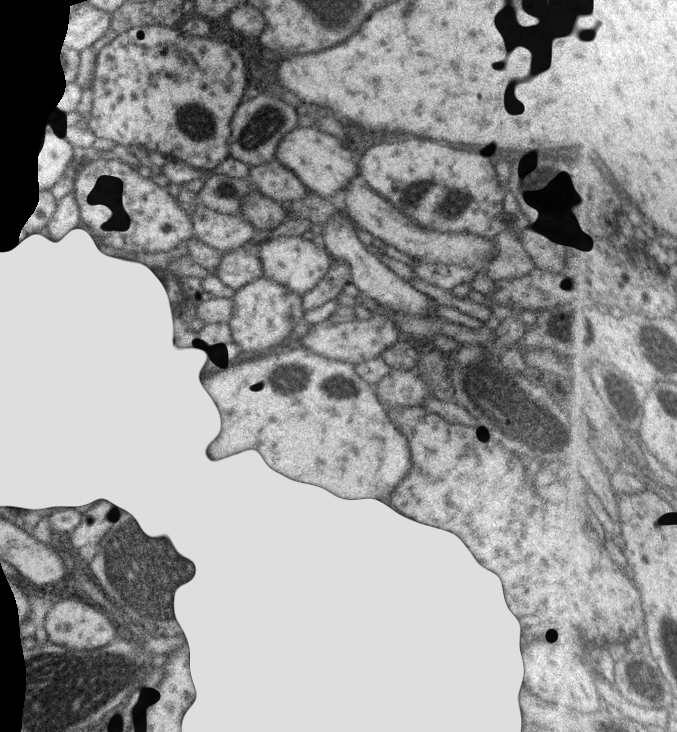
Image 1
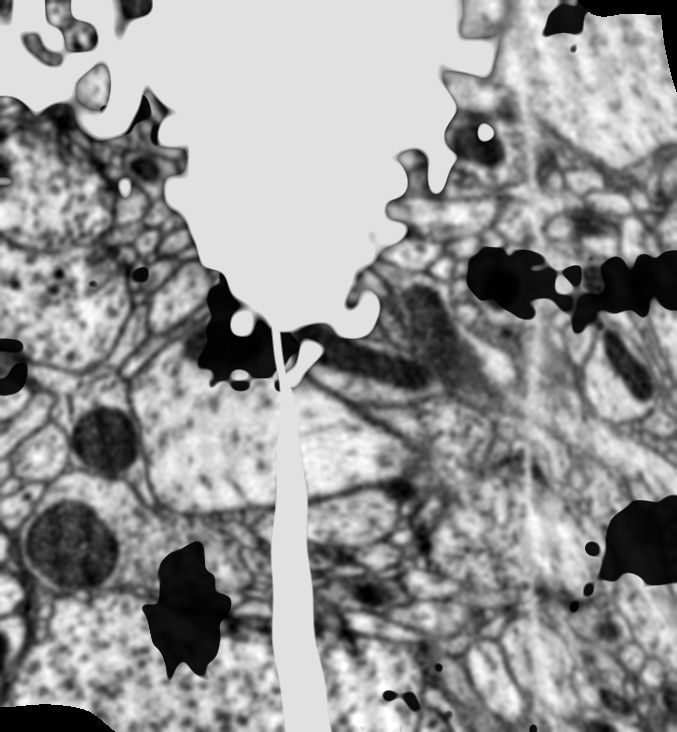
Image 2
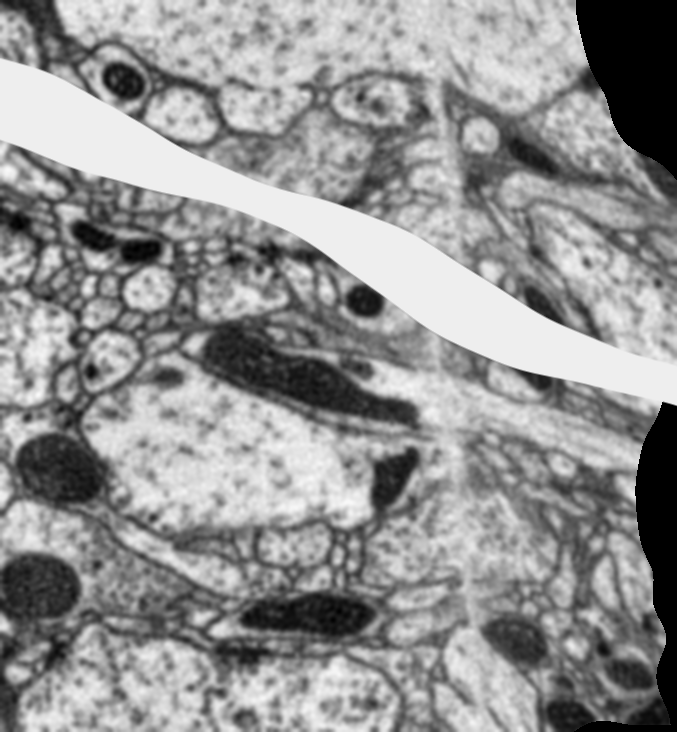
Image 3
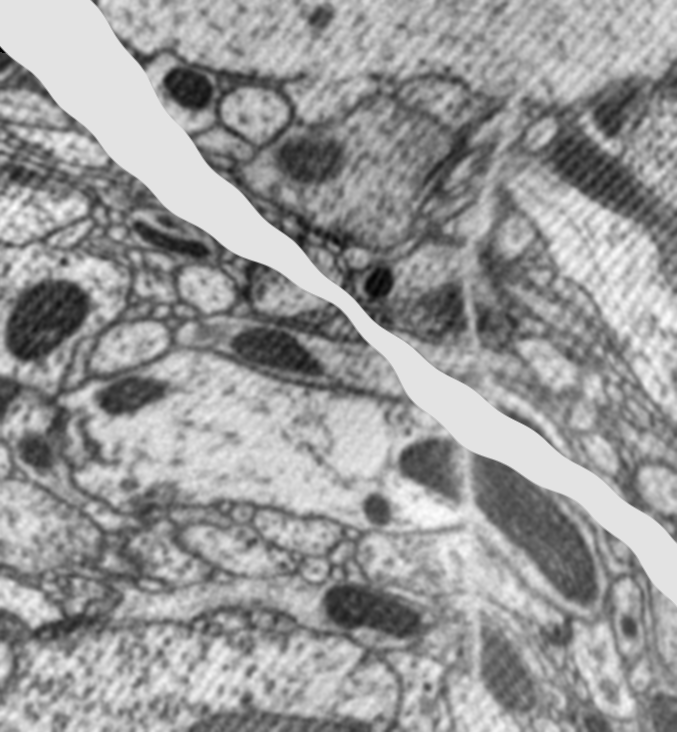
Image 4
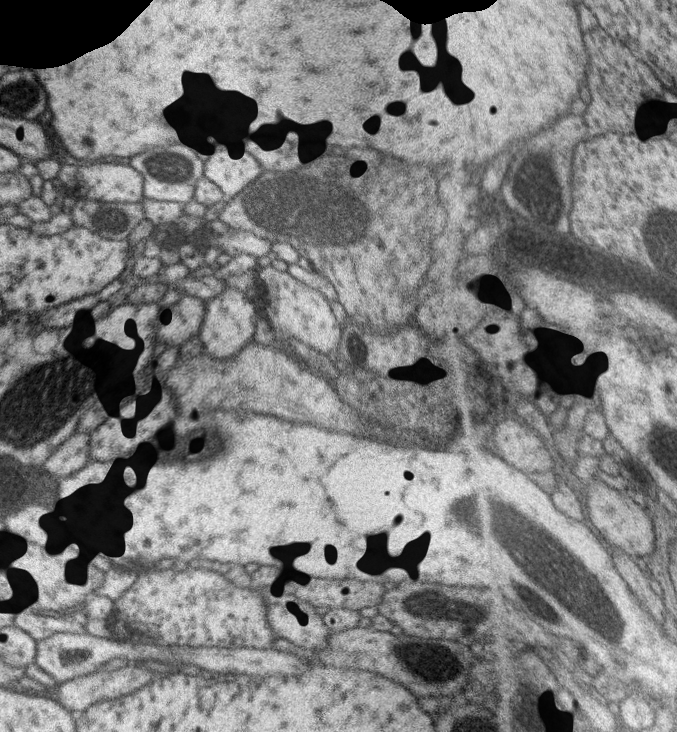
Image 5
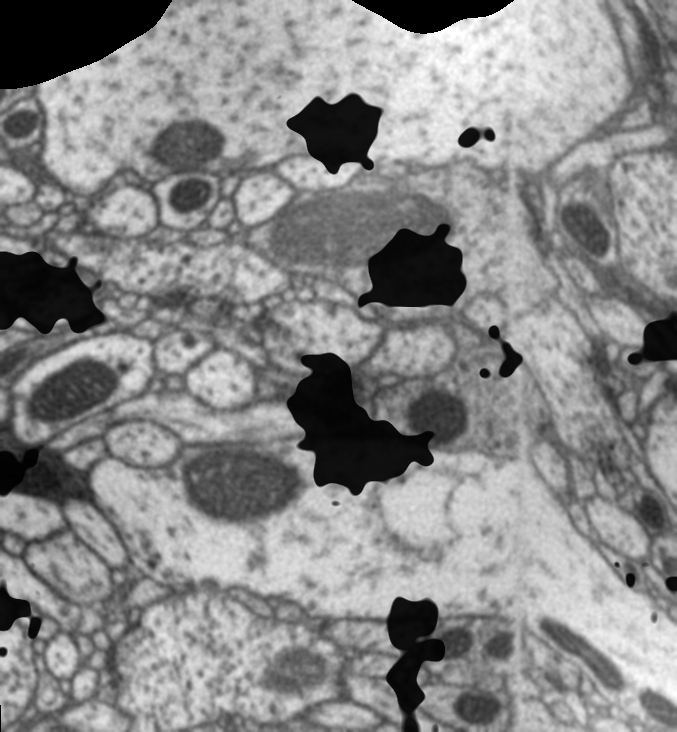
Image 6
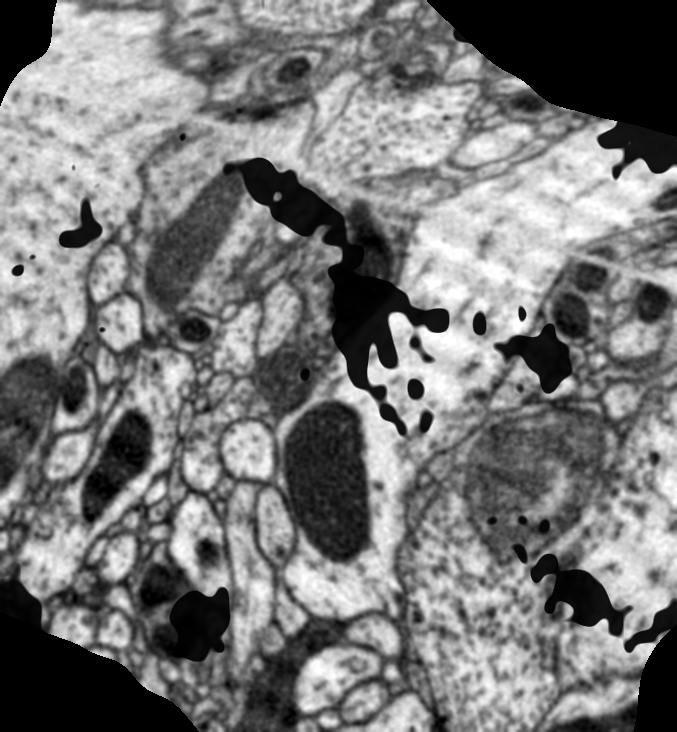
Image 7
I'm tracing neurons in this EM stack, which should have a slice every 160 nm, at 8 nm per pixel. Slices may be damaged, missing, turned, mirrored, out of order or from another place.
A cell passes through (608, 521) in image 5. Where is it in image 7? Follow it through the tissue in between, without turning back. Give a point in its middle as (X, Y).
(489, 144)

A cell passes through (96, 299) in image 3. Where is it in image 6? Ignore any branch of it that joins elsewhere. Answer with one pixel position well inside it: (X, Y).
(174, 352)

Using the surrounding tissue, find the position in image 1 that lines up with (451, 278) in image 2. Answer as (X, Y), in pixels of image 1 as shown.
(490, 307)

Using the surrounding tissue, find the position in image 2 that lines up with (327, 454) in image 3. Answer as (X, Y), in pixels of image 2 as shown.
(400, 446)

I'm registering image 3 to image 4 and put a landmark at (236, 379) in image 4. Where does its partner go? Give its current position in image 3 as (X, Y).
(199, 398)

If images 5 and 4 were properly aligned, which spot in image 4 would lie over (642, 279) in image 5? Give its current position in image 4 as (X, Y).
(676, 226)

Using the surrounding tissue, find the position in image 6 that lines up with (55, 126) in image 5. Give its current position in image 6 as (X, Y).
(72, 148)

